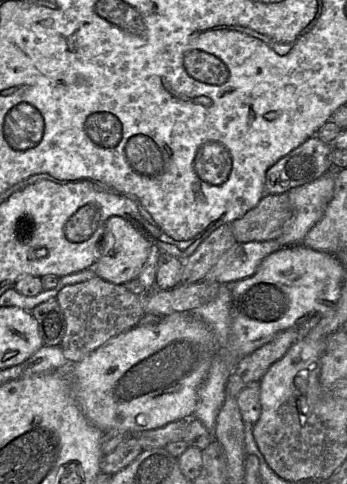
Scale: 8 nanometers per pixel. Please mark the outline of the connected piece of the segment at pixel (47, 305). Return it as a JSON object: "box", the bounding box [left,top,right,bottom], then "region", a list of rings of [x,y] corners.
{"box":[31,298,66,346],"region":[[[55,298],[37,305],[31,310],[38,323],[40,336],[45,346],[57,346],[61,343],[66,330],[62,309]]]}

